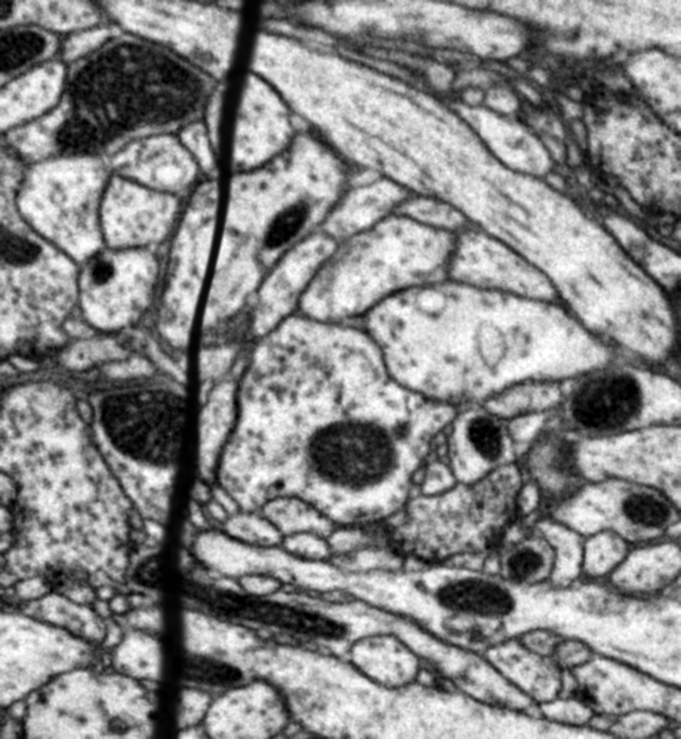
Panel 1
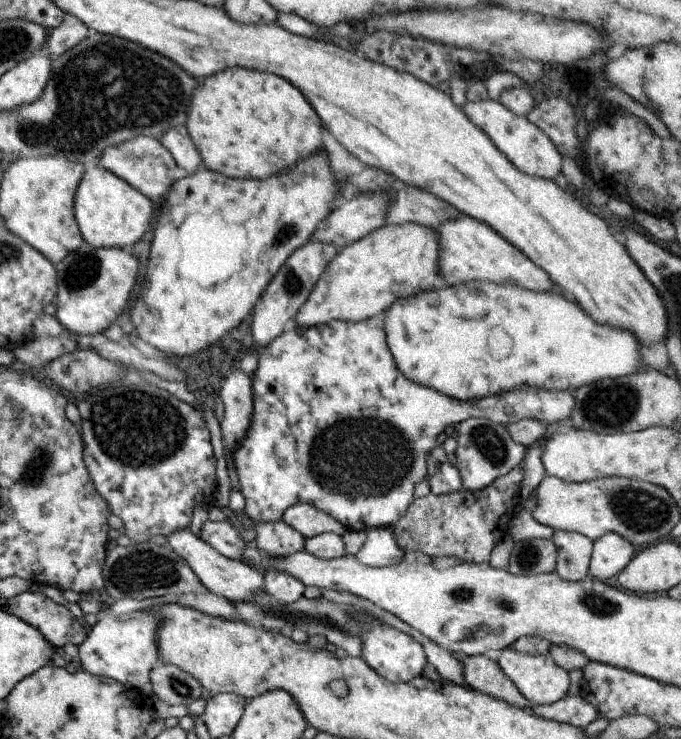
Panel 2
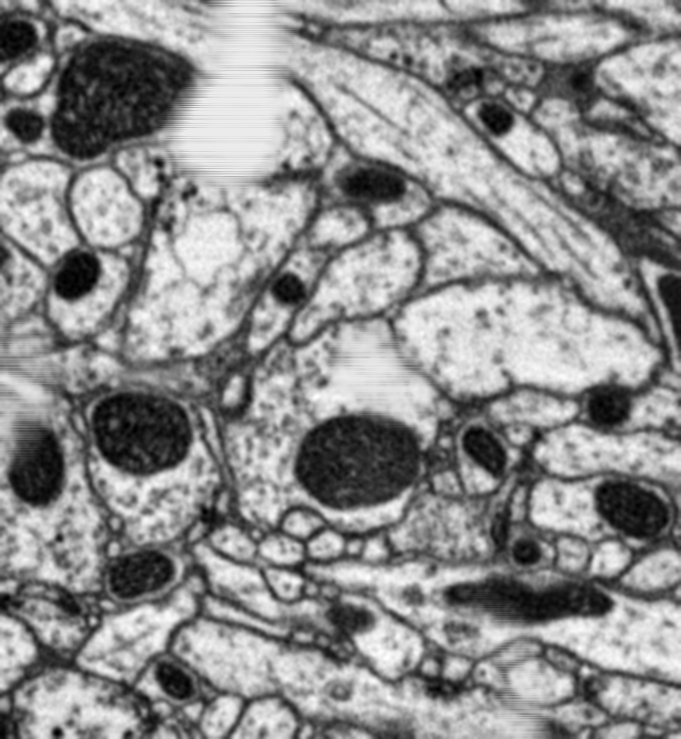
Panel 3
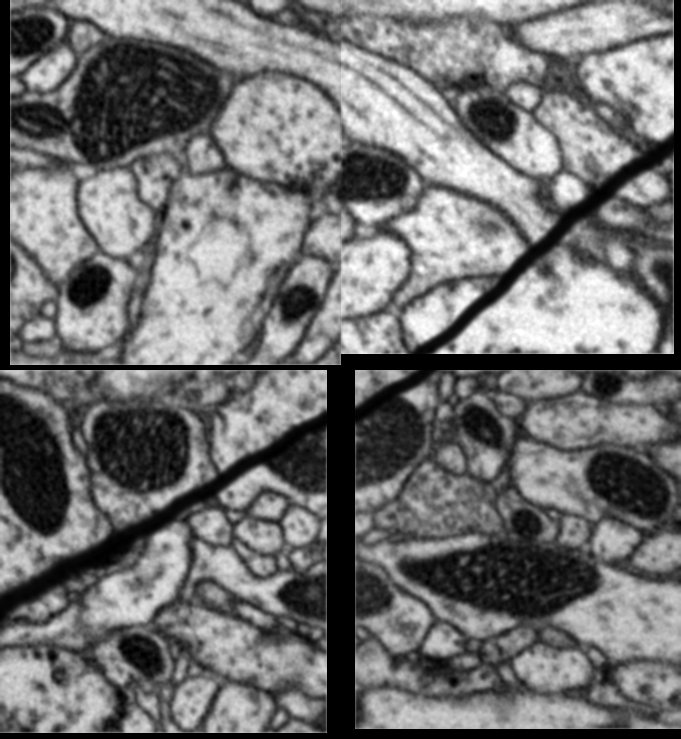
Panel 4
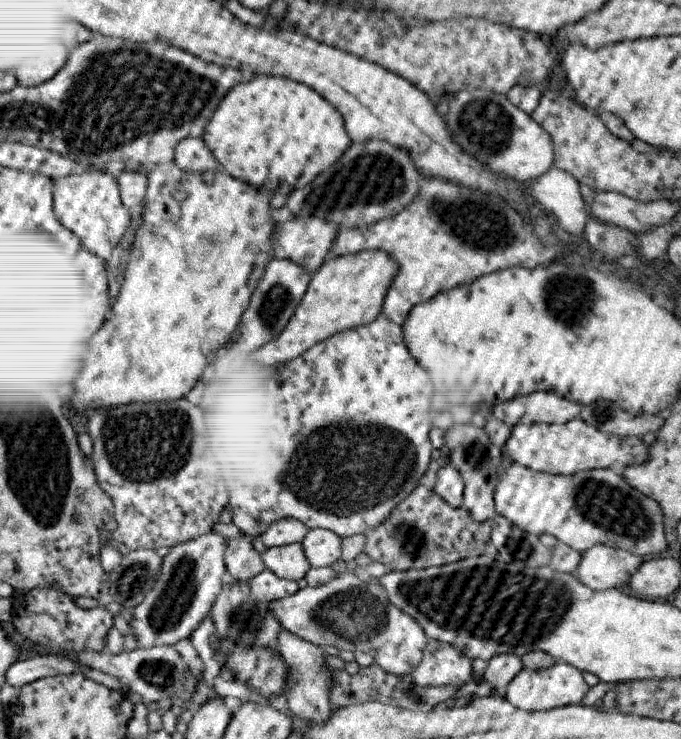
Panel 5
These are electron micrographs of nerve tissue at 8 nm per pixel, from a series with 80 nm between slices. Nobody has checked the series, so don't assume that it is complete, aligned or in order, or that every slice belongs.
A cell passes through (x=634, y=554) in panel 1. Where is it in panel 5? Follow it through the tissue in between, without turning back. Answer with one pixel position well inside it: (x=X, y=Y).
(x=657, y=579)

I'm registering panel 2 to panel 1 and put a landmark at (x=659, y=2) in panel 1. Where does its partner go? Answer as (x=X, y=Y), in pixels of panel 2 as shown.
(x=665, y=3)

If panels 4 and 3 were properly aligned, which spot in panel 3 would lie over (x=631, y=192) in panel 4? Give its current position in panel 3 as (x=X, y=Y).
(x=651, y=226)

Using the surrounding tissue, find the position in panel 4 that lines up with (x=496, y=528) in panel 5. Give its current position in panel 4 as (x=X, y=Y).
(x=499, y=502)

